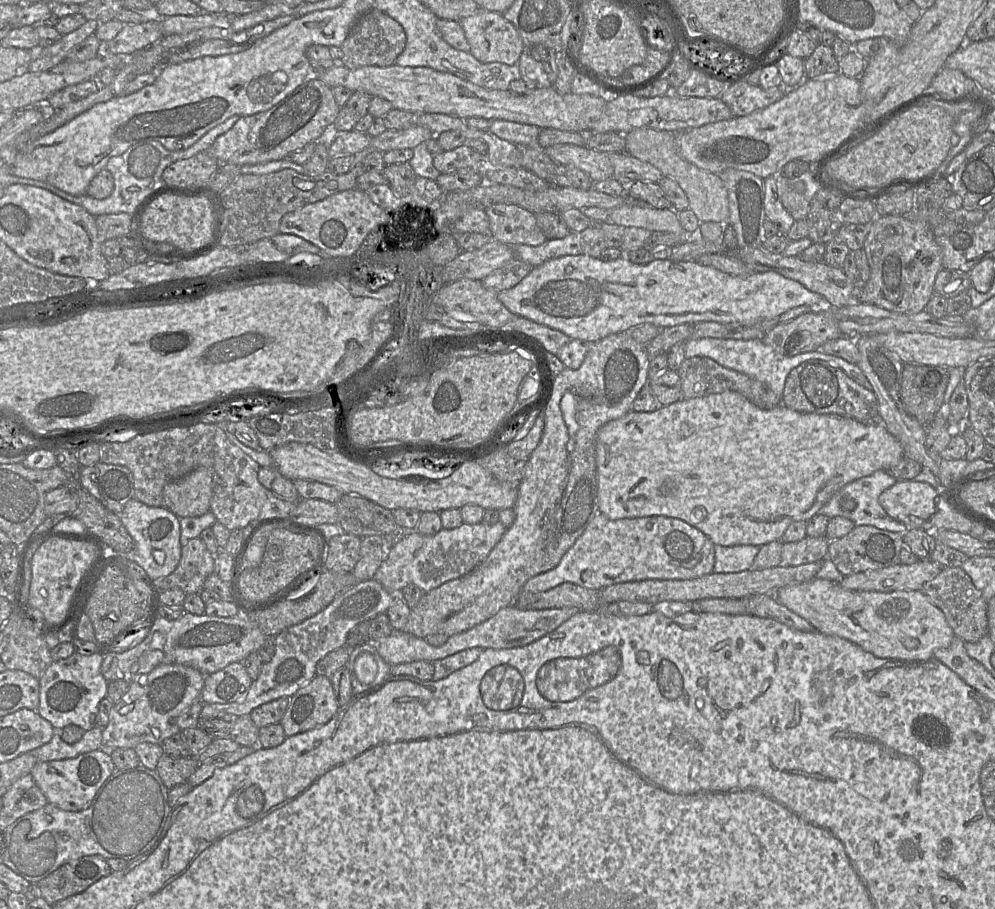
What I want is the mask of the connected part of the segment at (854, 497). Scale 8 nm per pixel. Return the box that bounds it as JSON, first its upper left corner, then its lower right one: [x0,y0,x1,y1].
[818,470,907,534]

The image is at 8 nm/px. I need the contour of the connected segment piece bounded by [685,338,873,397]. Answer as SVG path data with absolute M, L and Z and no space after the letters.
M719 338L690 339L685 342L685 358L708 357L721 366L745 374L768 386L775 394L782 397L785 381L789 372L801 363L818 359L828 362L832 367L843 370L855 382L873 391L873 386L865 373L857 364L852 364L842 358L822 353L819 350L801 353L792 357L786 357L775 352L761 339L737 340Z

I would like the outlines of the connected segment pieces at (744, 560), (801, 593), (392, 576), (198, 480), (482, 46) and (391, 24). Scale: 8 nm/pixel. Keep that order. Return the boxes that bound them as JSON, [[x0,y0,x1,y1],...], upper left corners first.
[[713,545,759,573],[772,577,955,660],[374,521,507,597],[164,467,212,518],[459,8,523,65],[339,9,406,69]]

